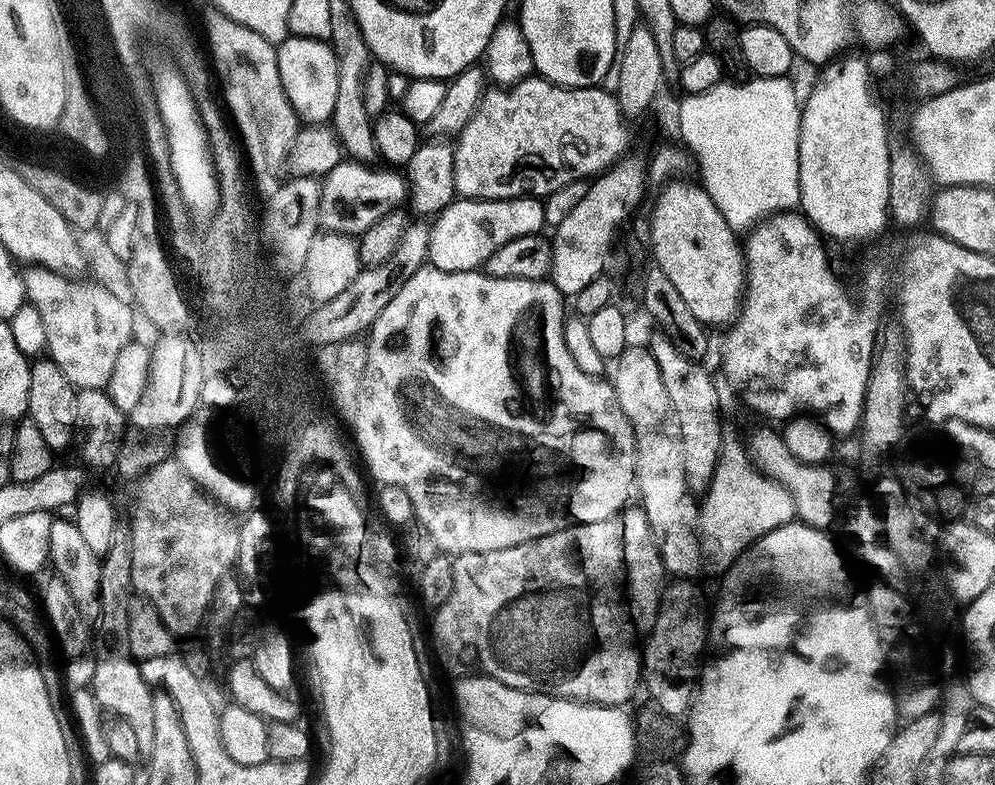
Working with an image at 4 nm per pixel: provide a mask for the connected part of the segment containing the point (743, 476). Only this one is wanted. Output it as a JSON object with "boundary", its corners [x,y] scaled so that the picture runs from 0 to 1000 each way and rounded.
{"boundary":[[[729,564],[716,620],[706,637],[704,676],[711,717],[735,725],[769,683],[800,661],[800,641],[794,628],[757,591],[753,572],[749,567],[747,571],[744,566]]]}

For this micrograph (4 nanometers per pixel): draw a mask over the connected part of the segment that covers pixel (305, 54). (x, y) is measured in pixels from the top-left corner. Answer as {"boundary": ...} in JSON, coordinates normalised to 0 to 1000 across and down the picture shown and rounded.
{"boundary":[[[290,48],[280,57],[281,93],[283,110],[287,110],[287,120],[295,135],[303,154],[311,159],[329,159],[337,143],[337,130],[340,126],[340,74],[333,55],[325,51],[298,51]]]}

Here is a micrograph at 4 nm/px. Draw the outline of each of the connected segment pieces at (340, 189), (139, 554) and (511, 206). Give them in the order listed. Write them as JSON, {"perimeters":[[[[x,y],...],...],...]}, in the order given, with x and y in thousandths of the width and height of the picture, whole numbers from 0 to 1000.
{"perimeters":[[[[378,211],[367,213],[370,214],[367,219],[346,219],[347,217],[339,217],[325,225],[322,242],[322,289],[326,296],[335,296],[341,301],[361,303],[368,298],[368,293],[372,293],[372,288],[384,283],[384,278],[388,278],[394,270],[401,270],[407,264],[408,256],[412,250],[412,236],[409,228],[403,220],[401,224],[398,220],[401,218],[395,217],[393,213],[374,213]]],[[[166,591],[158,597],[154,597],[141,615],[142,619],[137,629],[137,652],[133,665],[133,693],[130,694],[130,703],[132,706],[132,750],[138,757],[141,755],[146,766],[149,766],[154,775],[157,776],[160,785],[167,796],[169,804],[174,811],[182,813],[181,810],[191,810],[197,806],[201,797],[206,796],[206,792],[212,783],[212,777],[220,761],[220,753],[224,744],[230,738],[231,729],[235,729],[240,720],[242,706],[242,664],[240,659],[230,648],[222,645],[220,639],[213,636],[201,620],[198,619],[195,610],[193,610],[186,596],[182,592],[176,592],[176,599],[172,599],[173,594]]],[[[459,252],[433,287],[430,330],[433,340],[445,346],[477,346],[485,343],[490,330],[518,304],[542,301],[548,293],[551,275],[542,254],[467,255]]]]}

